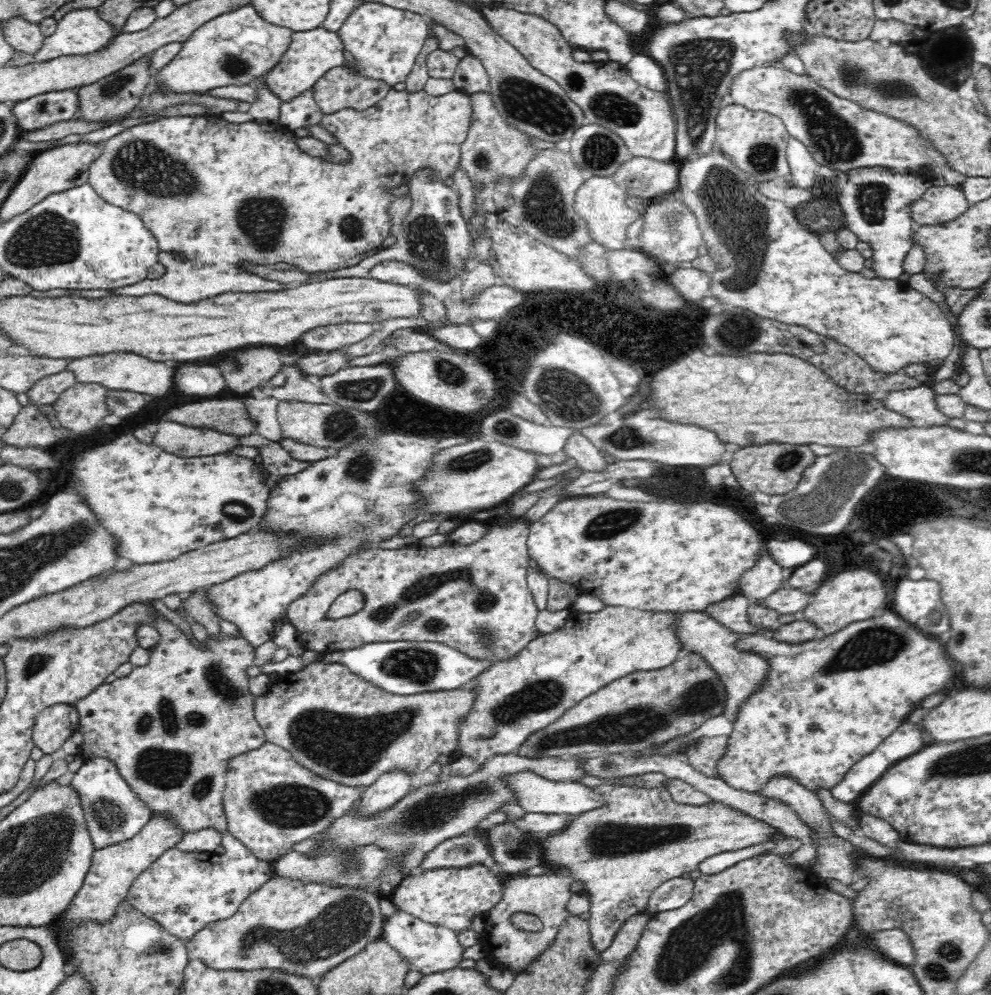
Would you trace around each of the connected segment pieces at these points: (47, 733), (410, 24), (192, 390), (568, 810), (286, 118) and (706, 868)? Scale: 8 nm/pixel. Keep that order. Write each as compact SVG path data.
M55 704L36 718L32 740L45 754L61 754L62 744L79 730L80 715L73 705Z
M366 1L344 22L338 35L346 51L356 58L354 70L390 86L405 83L429 36L428 20L420 14Z
M183 362L178 364L194 364L194 366L180 366L178 370L175 370L174 382L176 382L176 386L178 386L182 392L199 398L216 398L220 395L220 392L222 394L224 390L226 390L227 382L216 366L196 366L196 364L202 364L197 362Z
M522 772L509 776L509 786L517 792L517 803L527 812L540 814L580 815L603 807L605 796L595 788L588 787L578 781L550 781L532 772Z
M312 89L300 94L290 102L283 102L280 107L279 123L292 132L302 126L316 126L321 124L323 112L315 103Z
M766 840L766 842L758 842L758 844L752 844L752 846L746 846L746 848L740 848L740 850L728 850L728 852L720 852L720 854L714 854L706 860L702 860L698 864L697 869L703 874L715 874L720 872L734 864L752 858L764 852L769 852L776 848L777 842L774 840Z

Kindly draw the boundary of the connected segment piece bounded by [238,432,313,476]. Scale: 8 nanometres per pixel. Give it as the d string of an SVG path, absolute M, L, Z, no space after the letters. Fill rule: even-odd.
M257 432L250 436L238 437L238 445L256 448L263 466L273 476L286 476L307 470L313 462L294 460L279 442L272 442Z

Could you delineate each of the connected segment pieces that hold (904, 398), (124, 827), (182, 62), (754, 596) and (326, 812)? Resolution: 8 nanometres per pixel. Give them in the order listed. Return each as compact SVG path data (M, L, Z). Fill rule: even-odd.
M922 385L890 393L883 403L894 412L913 418L924 427L948 426L949 418L938 410L935 392Z
M87 759L75 773L71 785L79 793L81 808L85 810L85 819L97 850L136 836L153 817L146 803L134 794L110 759Z
M249 4L222 14L195 30L178 56L174 57L151 82L150 90L159 86L178 93L210 92L226 86L248 86L264 78L290 48L293 31L265 22Z
M764 550L764 554L758 560L758 566L754 566L754 570L740 577L738 594L747 596L750 601L762 601L780 589L780 582L787 578L787 574L774 560L771 560L769 551Z
M267 743L227 763L222 806L231 835L272 864L280 854L292 850L296 842L312 839L332 820L340 818L358 798L357 787L322 778L302 766L290 751Z

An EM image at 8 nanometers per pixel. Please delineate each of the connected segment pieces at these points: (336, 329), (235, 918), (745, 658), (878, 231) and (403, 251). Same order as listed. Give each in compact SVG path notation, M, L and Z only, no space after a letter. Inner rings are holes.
M342 322L328 326L317 326L307 330L300 340L313 352L342 350L367 339L379 329L379 323Z
M273 876L253 892L230 918L210 923L186 941L190 959L201 960L215 970L280 969L302 977L323 977L347 958L358 954L367 944L382 938L385 916L380 913L378 893L353 886L328 886L304 883L288 877Z
M707 612L681 613L678 620L678 637L683 644L684 652L701 654L705 661L718 673L727 692L726 706L723 715L731 723L735 723L740 707L752 693L757 693L767 681L770 670L769 662L761 655L751 650L742 650L737 647L738 633L719 624Z
M862 166L847 171L847 181L836 195L843 214L844 228L850 229L873 250L873 269L880 279L898 279L904 272L904 259L913 246L912 205L930 187L931 182L918 175L899 175L882 166Z
M424 166L406 183L411 196L411 207L402 218L402 234L398 243L391 248L383 249L363 258L357 265L338 270L328 270L326 277L362 278L368 276L370 269L386 260L401 260L433 278L450 280L462 273L464 262L468 260L472 246L467 220L461 215L459 194L452 186L446 185L442 178L435 174L433 168Z

